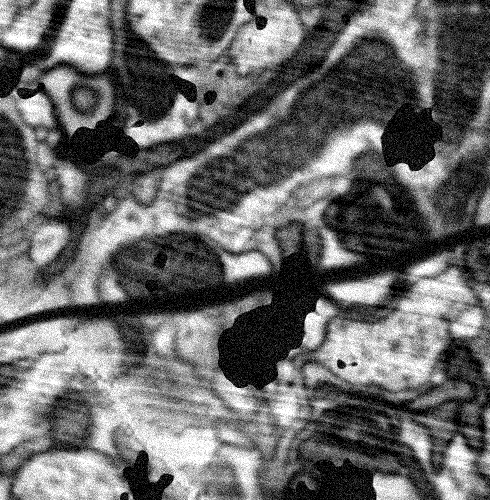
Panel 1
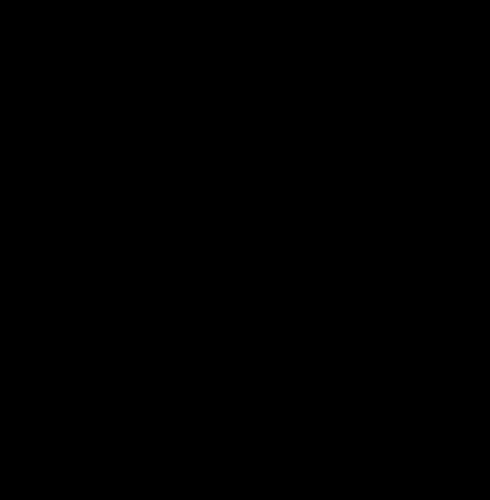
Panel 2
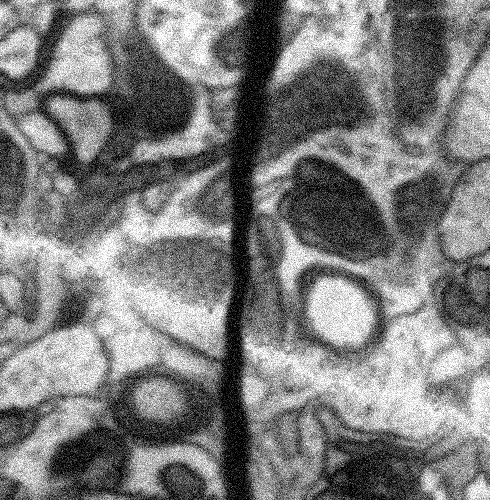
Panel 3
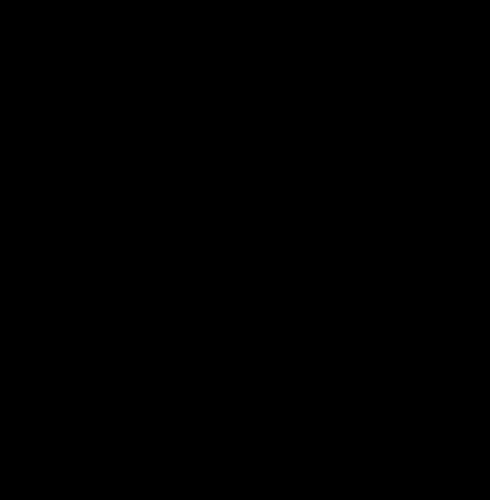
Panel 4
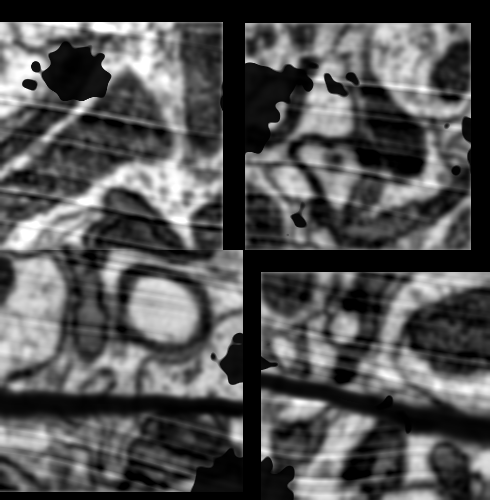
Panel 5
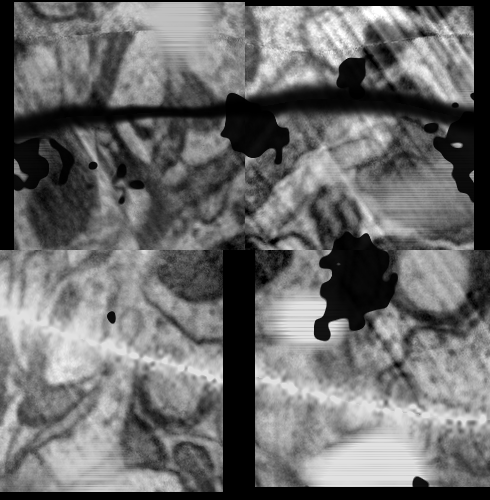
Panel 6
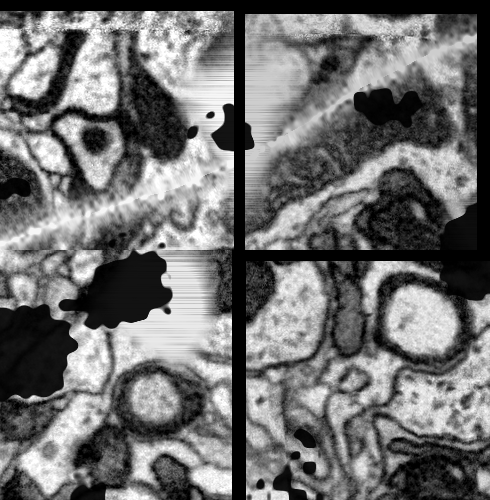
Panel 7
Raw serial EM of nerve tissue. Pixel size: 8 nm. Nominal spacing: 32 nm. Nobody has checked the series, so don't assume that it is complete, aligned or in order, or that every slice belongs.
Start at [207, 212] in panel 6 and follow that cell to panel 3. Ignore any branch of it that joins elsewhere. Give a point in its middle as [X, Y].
[155, 196]

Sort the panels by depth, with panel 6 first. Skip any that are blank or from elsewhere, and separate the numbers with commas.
6, 1, 7, 5, 3

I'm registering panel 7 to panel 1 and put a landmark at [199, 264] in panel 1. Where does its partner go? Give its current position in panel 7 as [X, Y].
[250, 276]

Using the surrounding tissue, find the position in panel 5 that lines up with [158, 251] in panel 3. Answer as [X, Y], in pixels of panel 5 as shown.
[448, 306]

